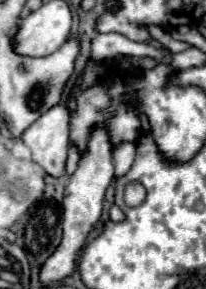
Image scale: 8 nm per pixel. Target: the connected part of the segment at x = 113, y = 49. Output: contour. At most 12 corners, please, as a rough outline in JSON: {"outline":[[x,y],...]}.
{"outline":[[119,33],[97,35],[91,59],[119,57],[163,59],[163,51],[149,43],[129,41]]}

